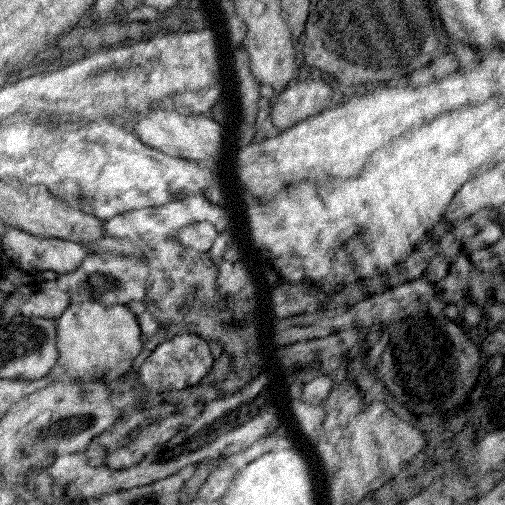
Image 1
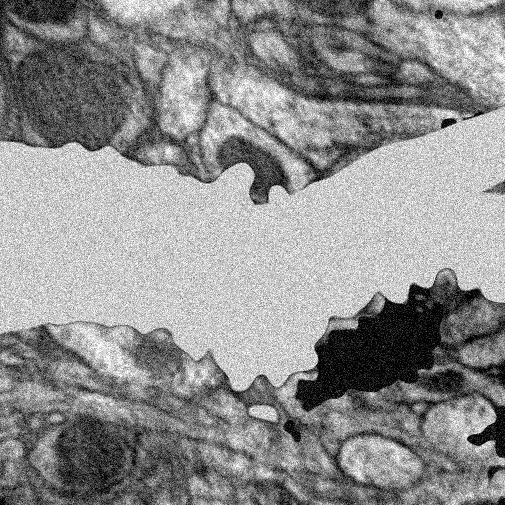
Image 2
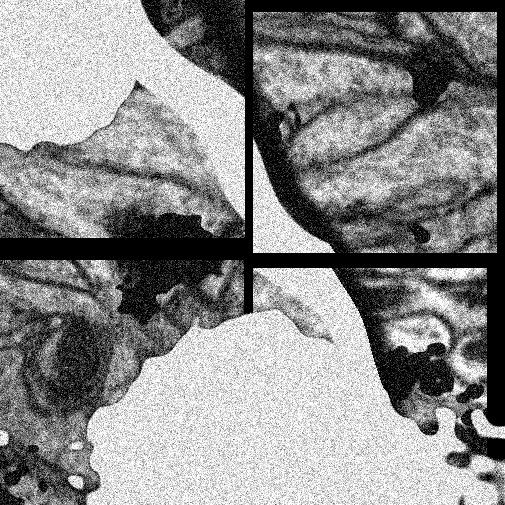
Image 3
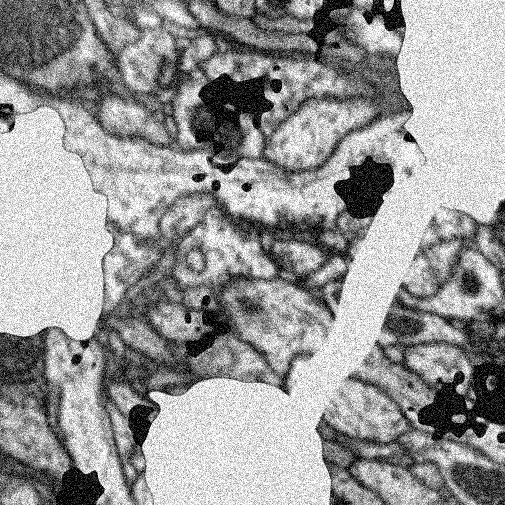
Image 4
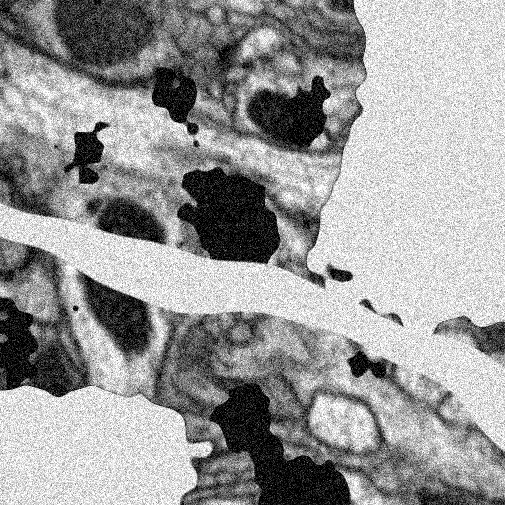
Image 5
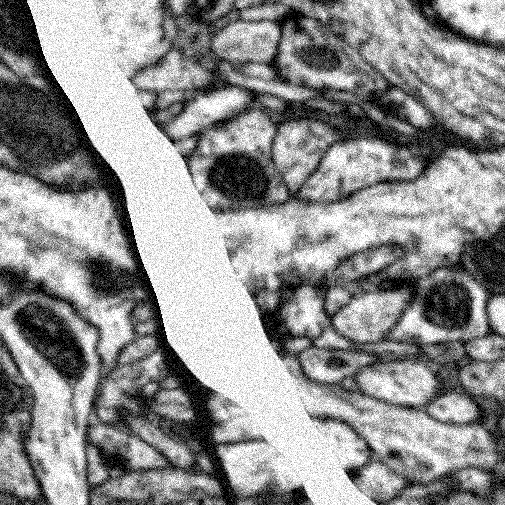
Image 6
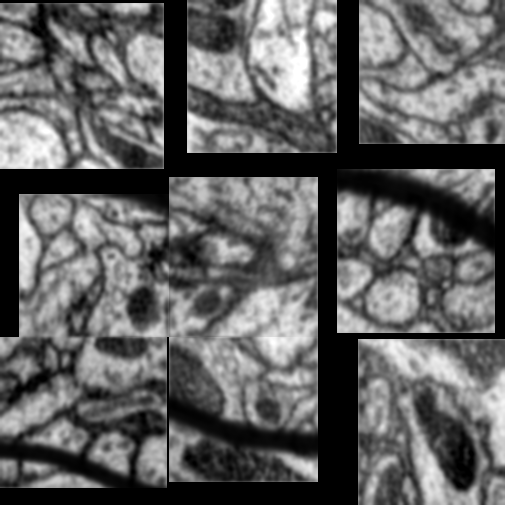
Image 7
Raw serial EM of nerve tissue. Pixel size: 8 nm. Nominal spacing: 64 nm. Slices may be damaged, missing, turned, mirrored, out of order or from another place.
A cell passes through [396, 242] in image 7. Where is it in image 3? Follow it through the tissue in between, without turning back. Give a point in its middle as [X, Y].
[450, 234]

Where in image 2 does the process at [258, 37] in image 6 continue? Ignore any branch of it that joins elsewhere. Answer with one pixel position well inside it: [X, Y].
[271, 48]

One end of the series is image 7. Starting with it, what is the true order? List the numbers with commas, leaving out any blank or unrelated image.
7, 6, 5, 4, 3, 2, 1

